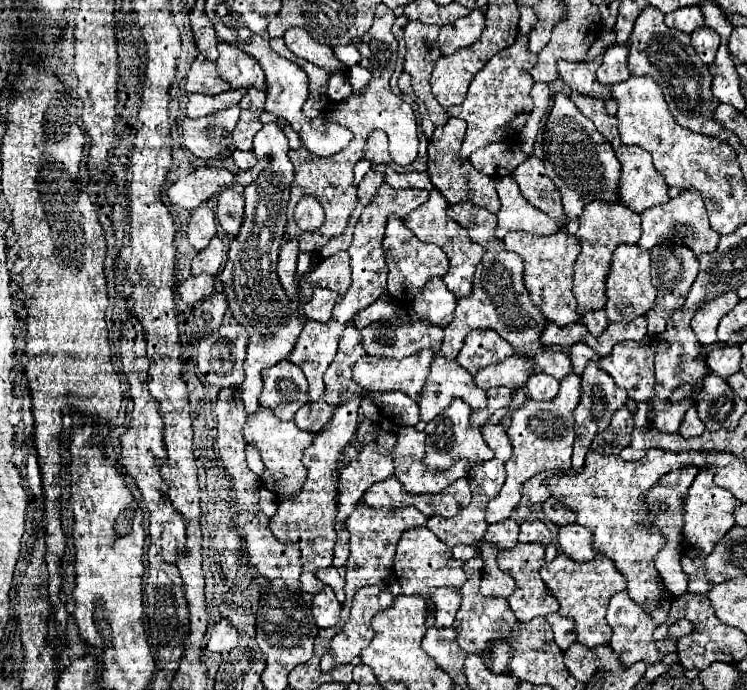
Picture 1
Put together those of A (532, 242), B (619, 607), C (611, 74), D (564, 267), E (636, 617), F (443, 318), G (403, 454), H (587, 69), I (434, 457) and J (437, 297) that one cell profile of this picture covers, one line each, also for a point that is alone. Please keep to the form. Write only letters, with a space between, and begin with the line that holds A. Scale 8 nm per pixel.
A D
B E
C
F J
G
H
I

